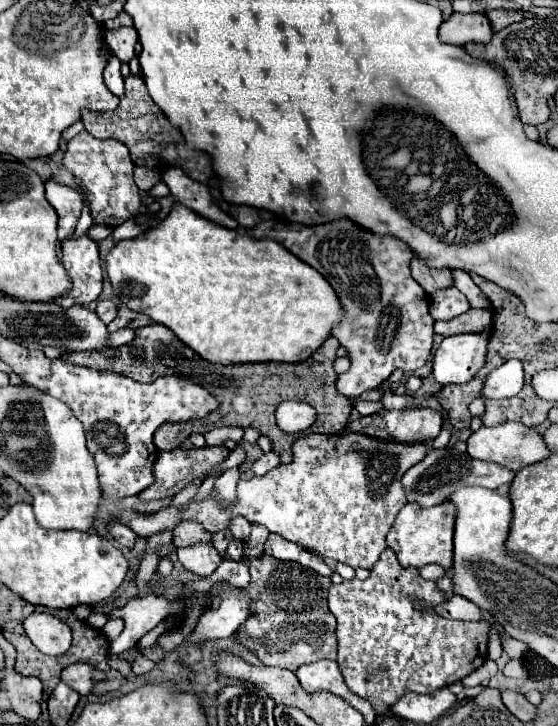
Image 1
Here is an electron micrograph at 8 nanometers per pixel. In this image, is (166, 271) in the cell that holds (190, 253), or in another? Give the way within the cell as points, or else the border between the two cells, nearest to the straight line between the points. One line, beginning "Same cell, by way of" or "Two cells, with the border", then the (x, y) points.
Same cell, by way of (196, 264)

